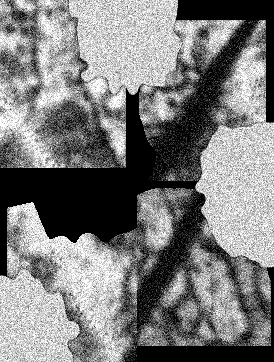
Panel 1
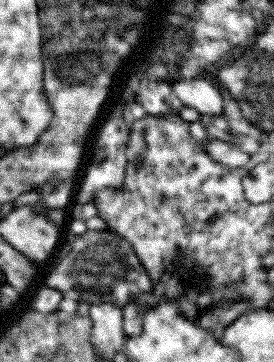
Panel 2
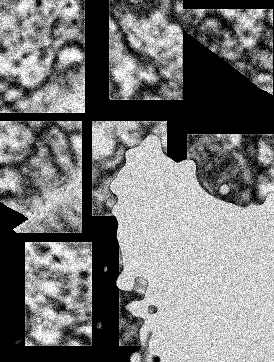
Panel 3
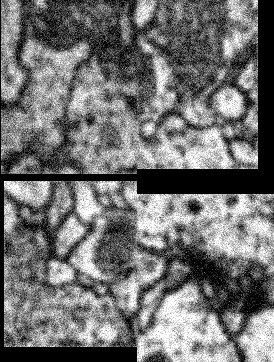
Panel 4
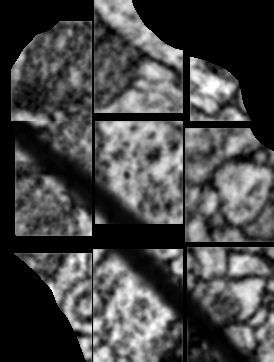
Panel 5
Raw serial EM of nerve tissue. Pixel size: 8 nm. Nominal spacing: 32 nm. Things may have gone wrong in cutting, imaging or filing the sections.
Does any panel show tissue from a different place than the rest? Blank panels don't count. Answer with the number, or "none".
none

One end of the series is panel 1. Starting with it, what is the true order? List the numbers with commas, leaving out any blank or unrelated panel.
1, 2, 4, 5, 3

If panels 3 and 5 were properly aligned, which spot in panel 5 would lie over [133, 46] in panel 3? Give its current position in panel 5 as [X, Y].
[176, 75]

